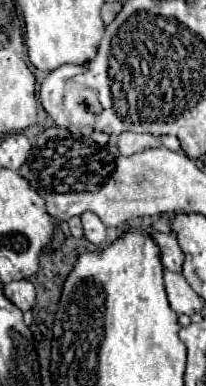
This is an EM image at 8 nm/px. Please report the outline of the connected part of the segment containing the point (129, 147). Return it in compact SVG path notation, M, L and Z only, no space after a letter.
M122 132L118 138L116 138L116 146L118 146L118 152L122 156L130 156L130 154L136 154L136 152L142 152L142 150L148 150L148 148L158 148L162 146L158 138L150 136L150 134L136 134L136 132Z

